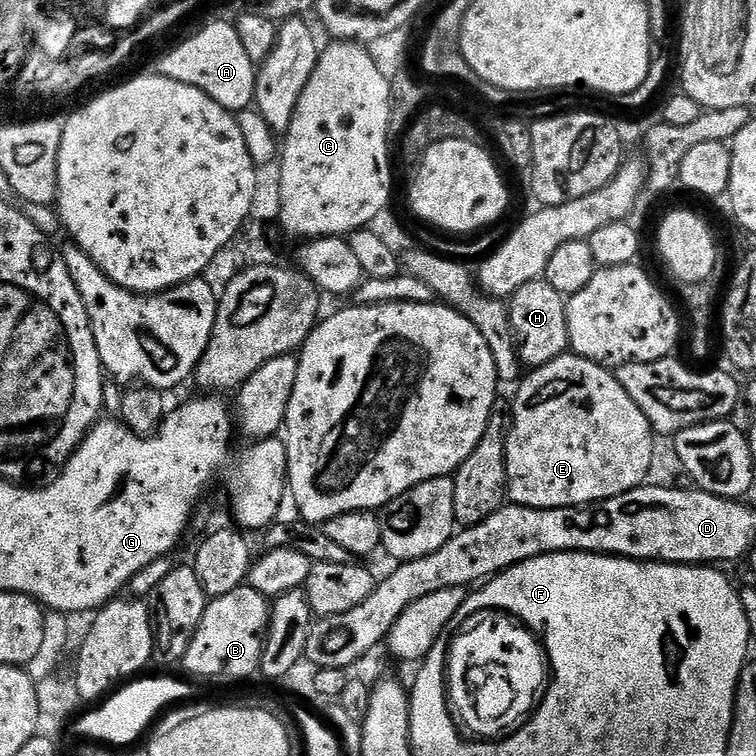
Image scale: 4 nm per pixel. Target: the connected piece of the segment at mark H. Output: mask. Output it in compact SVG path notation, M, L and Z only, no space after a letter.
M541 278L526 282L526 286L518 286L508 304L508 317L512 323L521 365L529 369L541 368L569 351L566 298L561 292L554 290L548 280Z

